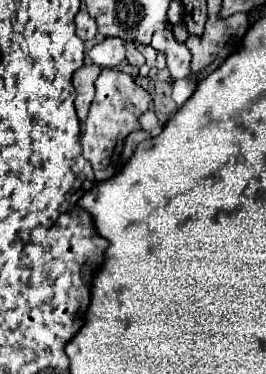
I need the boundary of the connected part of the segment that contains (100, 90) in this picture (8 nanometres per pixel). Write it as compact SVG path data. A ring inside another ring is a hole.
M102 69L97 83L95 83L95 99L91 103L87 121L85 121L85 133L81 137L83 157L91 161L93 173L97 181L105 181L113 177L121 169L121 147L129 133L139 131L139 115L147 111L149 107L149 93L135 83L135 79L129 73L123 73L121 69Z

